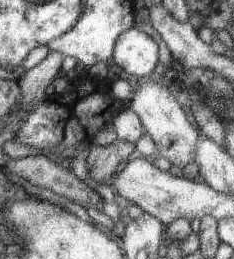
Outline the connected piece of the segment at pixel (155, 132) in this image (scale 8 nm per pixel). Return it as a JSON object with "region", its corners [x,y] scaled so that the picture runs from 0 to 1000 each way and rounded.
{"region":[[[679,243],[628,309],[611,305],[603,324],[573,328],[581,351],[556,386],[560,421],[603,456],[624,510],[671,568],[671,595],[709,606],[739,637],[786,656],[833,614],[833,583],[842,583],[842,552],[850,552],[859,514],[808,467],[808,452],[782,429],[756,375],[731,359],[722,328],[705,320],[705,305],[697,305],[705,266],[697,243]]]}

